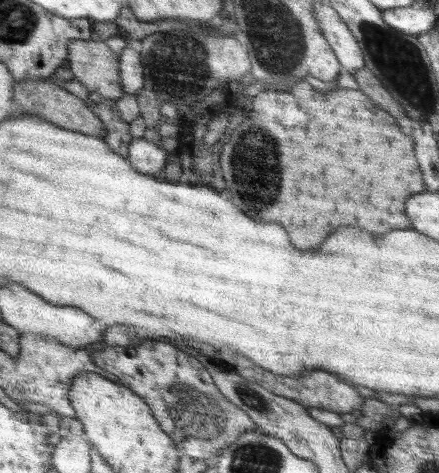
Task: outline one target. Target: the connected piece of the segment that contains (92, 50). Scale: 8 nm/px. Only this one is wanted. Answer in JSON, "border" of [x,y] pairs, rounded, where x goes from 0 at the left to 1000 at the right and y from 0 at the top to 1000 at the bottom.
{"border":[[[166,85],[155,95],[155,110],[153,140],[169,154],[169,169],[194,180],[203,195],[216,192],[232,205],[262,214],[282,203],[285,197],[273,169],[271,127],[239,87]]]}

